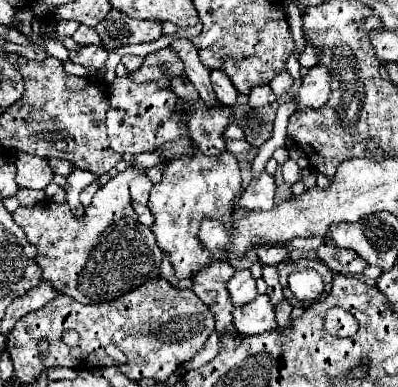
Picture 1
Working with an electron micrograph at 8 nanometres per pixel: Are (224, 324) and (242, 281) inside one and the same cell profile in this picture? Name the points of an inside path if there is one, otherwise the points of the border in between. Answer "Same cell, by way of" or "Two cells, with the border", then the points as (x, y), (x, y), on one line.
Two cells, with the border (233, 306), (232, 300), (230, 299), (227, 290), (227, 284), (228, 281), (234, 276), (235, 270)

